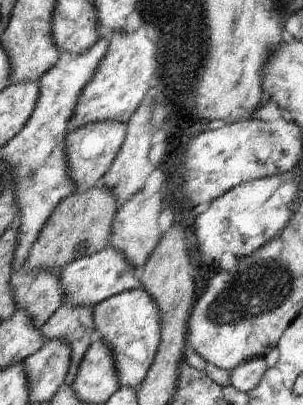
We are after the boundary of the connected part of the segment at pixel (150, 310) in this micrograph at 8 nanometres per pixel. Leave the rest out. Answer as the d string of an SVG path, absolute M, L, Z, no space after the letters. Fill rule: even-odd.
M138 288L101 301L93 307L93 316L95 336L112 349L112 359L114 359L120 387L138 389L146 379L146 374L160 345L161 319L158 305L144 289Z

